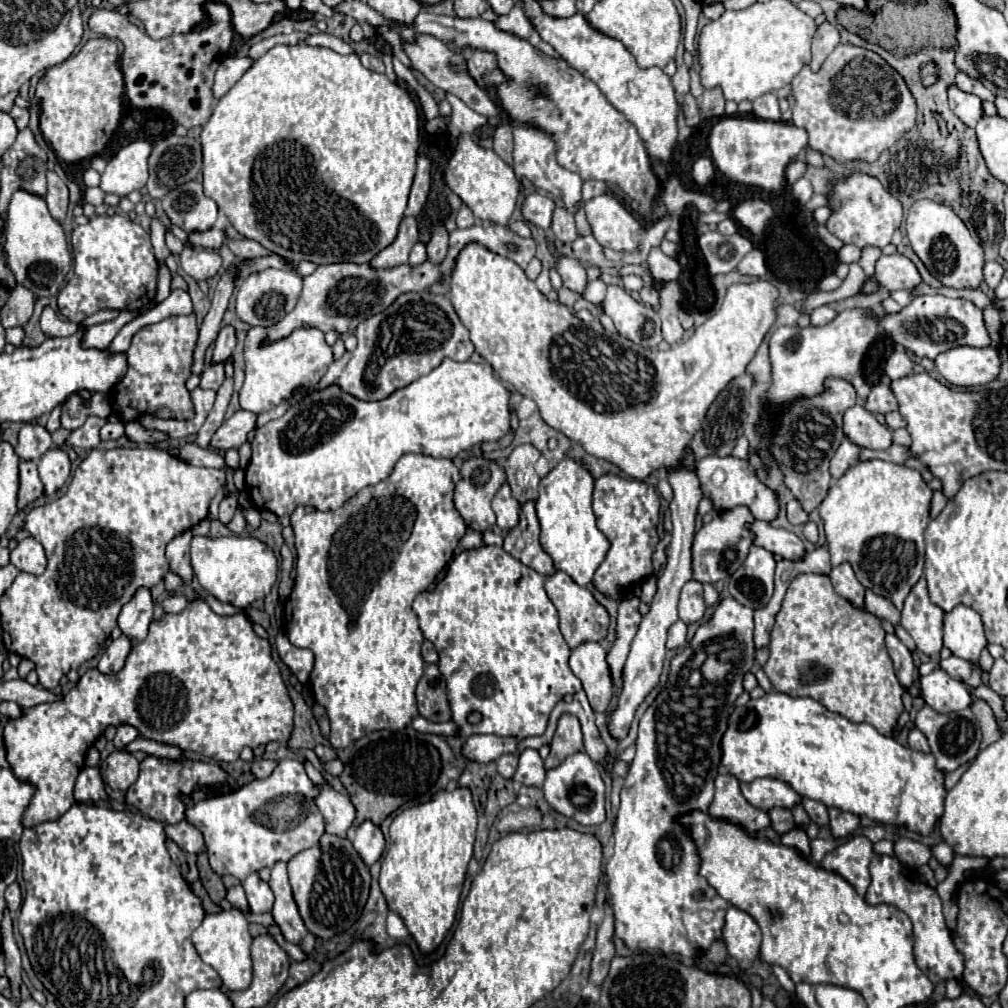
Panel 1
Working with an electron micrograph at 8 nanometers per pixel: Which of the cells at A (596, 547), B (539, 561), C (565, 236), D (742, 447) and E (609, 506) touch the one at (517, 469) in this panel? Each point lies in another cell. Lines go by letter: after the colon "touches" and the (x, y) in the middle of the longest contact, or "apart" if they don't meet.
A: touches (537, 490)
B: touches (527, 501)
C: apart
D: apart
E: apart

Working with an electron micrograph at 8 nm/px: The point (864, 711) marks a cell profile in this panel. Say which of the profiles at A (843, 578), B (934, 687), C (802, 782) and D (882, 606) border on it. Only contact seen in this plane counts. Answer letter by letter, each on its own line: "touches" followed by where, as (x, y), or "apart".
A: touches (839, 594)
B: apart
C: touches (833, 712)
D: touches (873, 614)

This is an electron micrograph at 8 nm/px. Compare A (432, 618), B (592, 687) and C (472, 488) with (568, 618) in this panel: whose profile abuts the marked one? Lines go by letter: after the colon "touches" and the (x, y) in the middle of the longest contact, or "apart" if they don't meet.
A: touches (557, 614)
B: touches (586, 641)
C: apart

